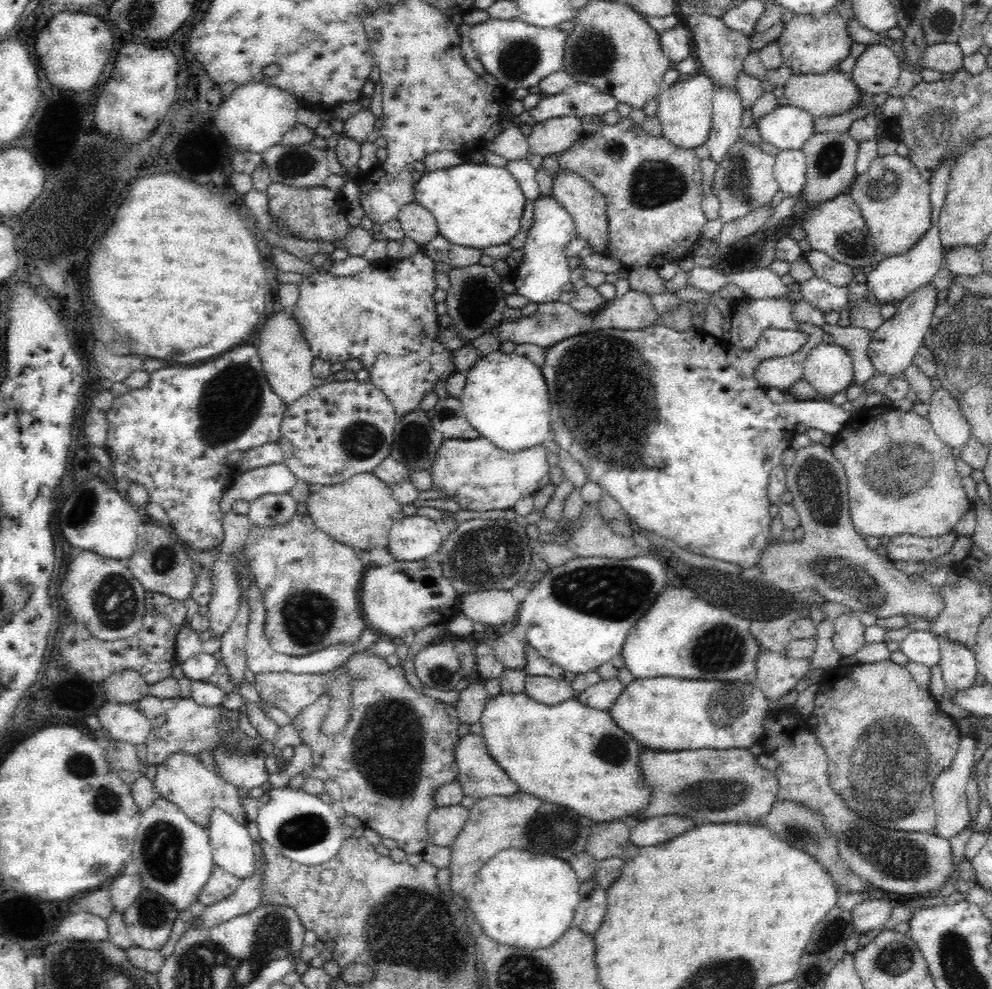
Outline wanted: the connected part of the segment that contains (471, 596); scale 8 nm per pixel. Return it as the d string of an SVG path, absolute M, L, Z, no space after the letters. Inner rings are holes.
M498 589L463 593L460 602L463 614L483 625L504 624L514 620L519 606L520 602L514 599L510 591Z

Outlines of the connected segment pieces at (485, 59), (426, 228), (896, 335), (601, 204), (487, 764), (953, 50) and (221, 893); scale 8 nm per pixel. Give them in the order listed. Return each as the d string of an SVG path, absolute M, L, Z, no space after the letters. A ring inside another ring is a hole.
M518 16L512 20L490 17L486 22L474 25L468 38L485 70L495 76L499 86L513 92L518 88L536 86L542 78L561 70L568 35L558 27L542 28L526 24Z
M414 200L399 209L397 219L405 236L414 239L419 245L426 244L432 236L438 234L434 215Z
M931 284L920 288L918 291L908 294L900 303L896 304L898 310L889 320L876 331L872 331L870 344L868 344L867 356L874 366L874 372L892 377L902 376L912 364L917 350L923 345L926 332L933 318L936 308L937 289L931 288Z
M559 168L552 174L553 197L572 215L576 225L577 236L584 238L594 252L603 254L608 248L608 221L606 221L607 204L603 194L592 186L583 176L573 170Z
M468 733L458 736L452 755L458 763L457 782L466 797L478 800L491 795L511 796L520 791L486 753L484 739L480 735Z
M939 42L928 45L921 58L923 68L932 68L938 72L954 72L962 68L964 55L960 47L953 42Z
M214 866L210 878L198 893L198 901L203 906L209 906L228 898L238 888L240 878L226 872L219 866Z

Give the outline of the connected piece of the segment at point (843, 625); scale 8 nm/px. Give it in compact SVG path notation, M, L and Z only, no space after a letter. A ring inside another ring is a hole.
M856 611L843 613L834 622L834 648L841 656L852 657L854 653L865 644L864 628L856 616Z

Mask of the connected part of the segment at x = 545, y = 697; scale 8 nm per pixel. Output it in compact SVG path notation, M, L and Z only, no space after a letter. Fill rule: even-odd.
M527 675L524 690L530 698L548 706L560 704L573 697L568 682L548 676Z

